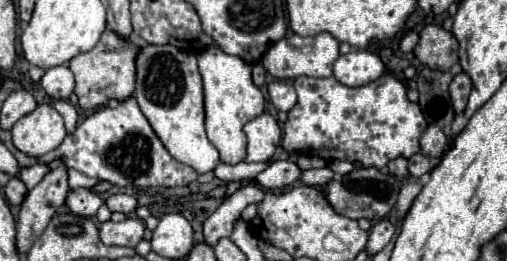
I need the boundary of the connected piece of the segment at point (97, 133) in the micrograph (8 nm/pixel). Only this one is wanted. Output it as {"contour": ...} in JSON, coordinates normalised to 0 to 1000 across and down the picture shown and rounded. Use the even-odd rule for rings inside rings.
{"contour":[[[262,372],[247,379],[227,418],[199,410],[183,441],[168,448],[105,586],[77,602],[81,625],[97,625],[105,609],[124,609],[136,648],[215,693],[227,716],[361,716],[389,686],[381,640],[353,625],[333,594]]]}

